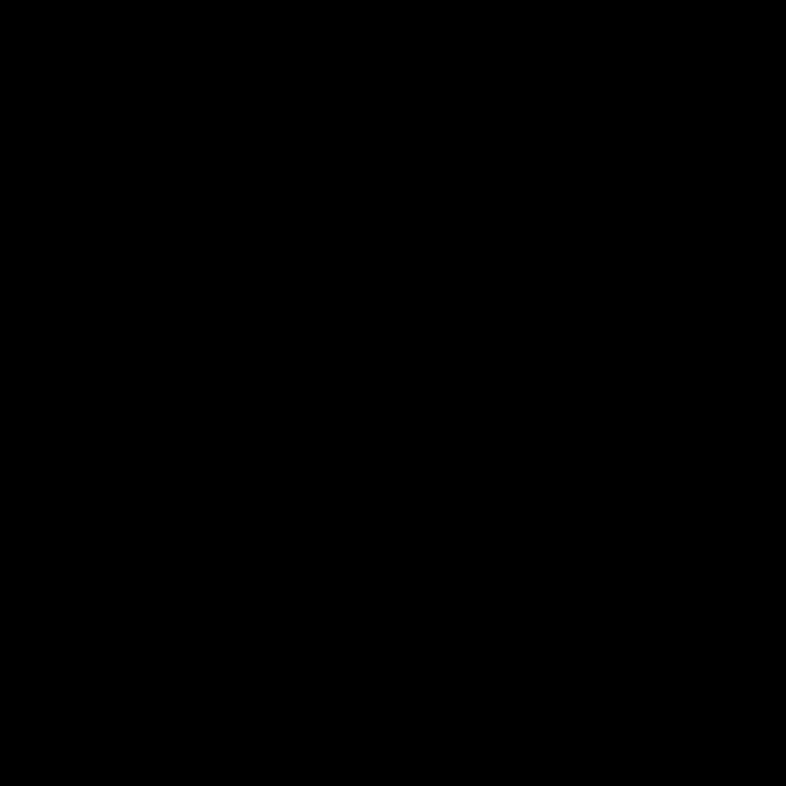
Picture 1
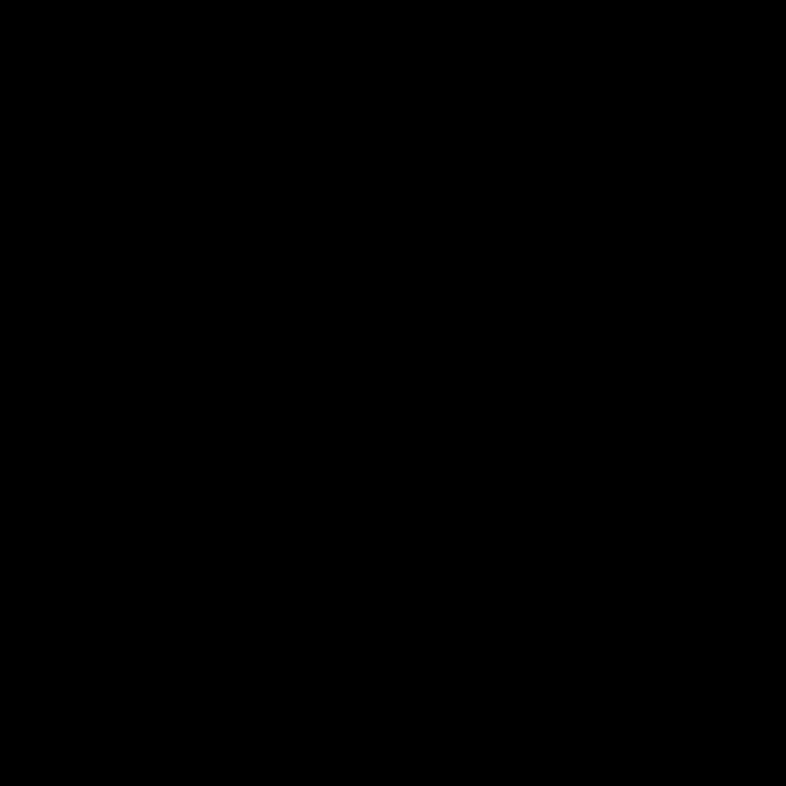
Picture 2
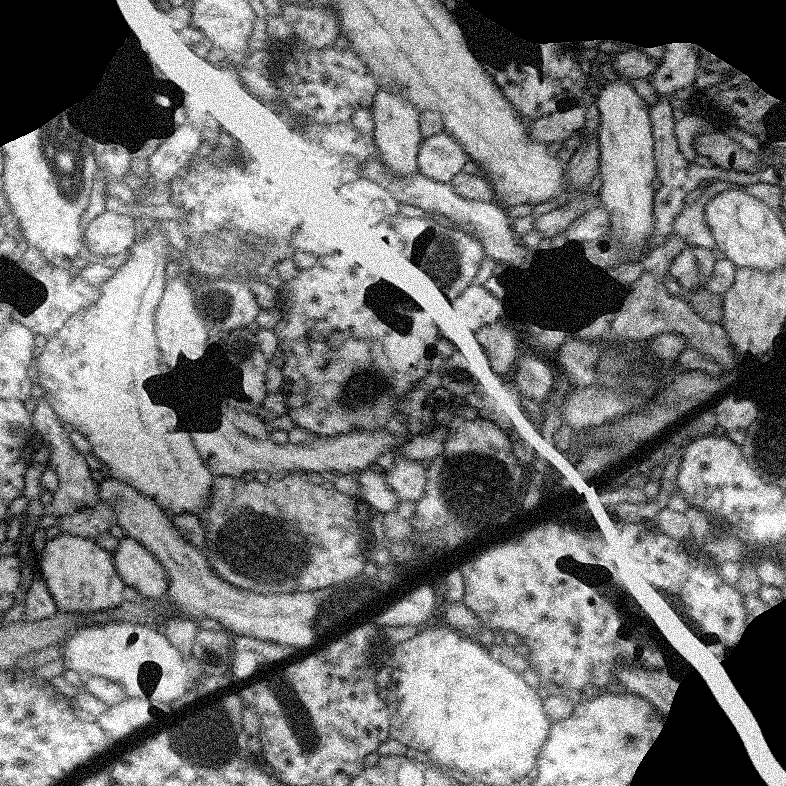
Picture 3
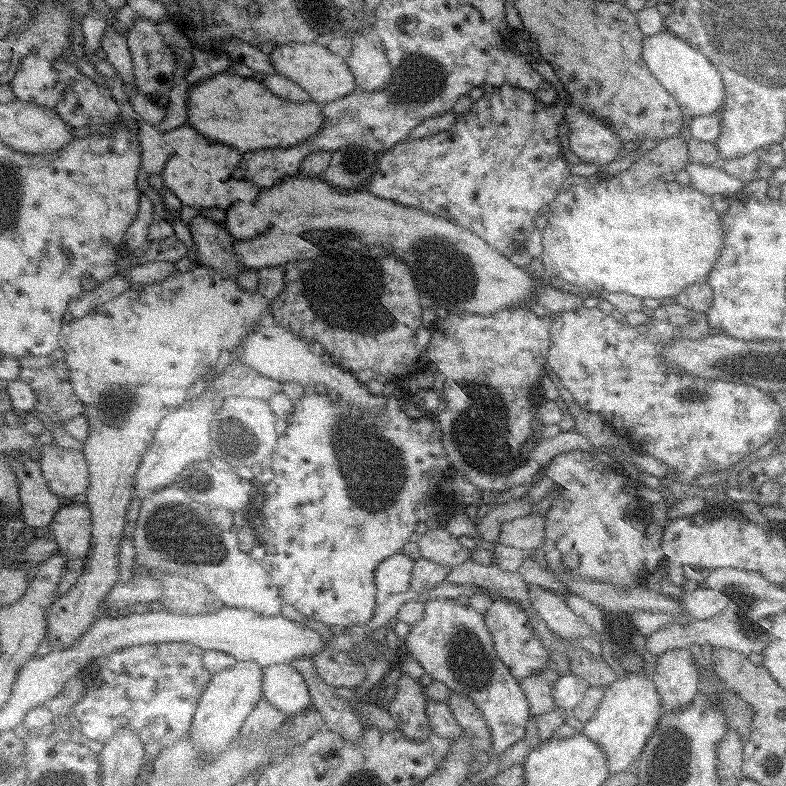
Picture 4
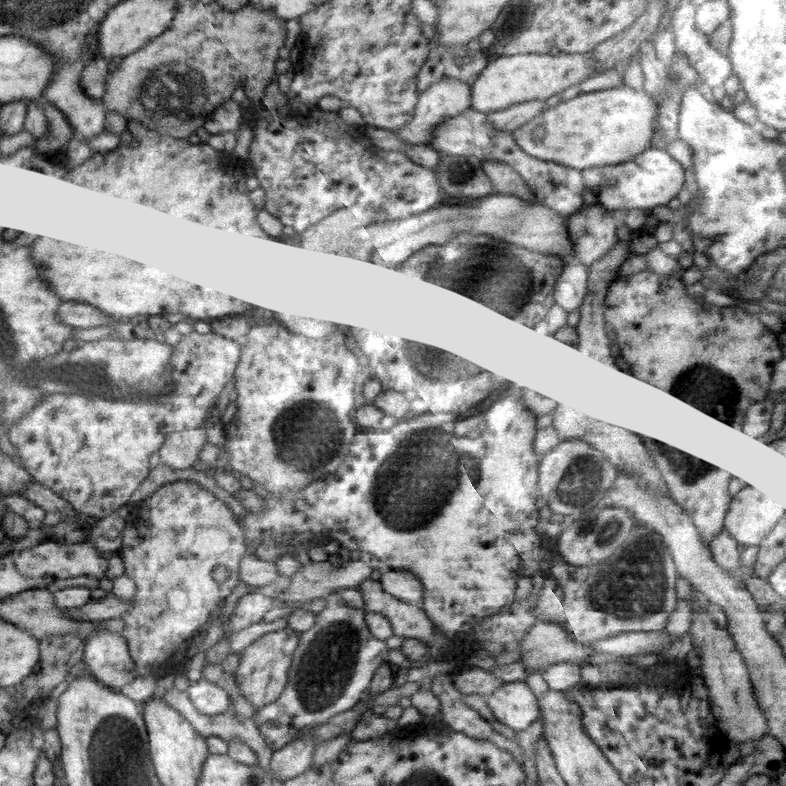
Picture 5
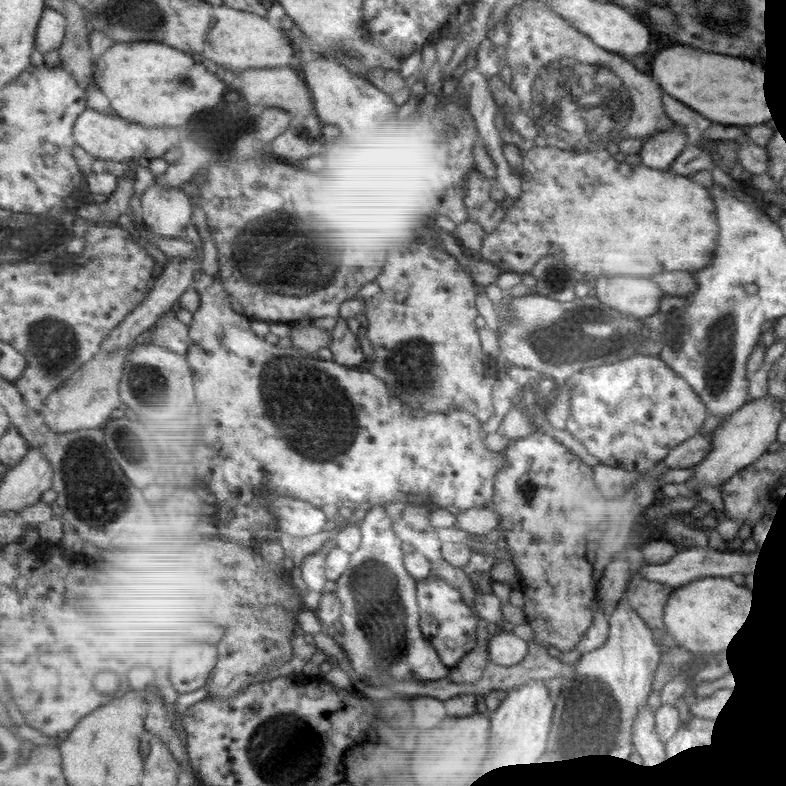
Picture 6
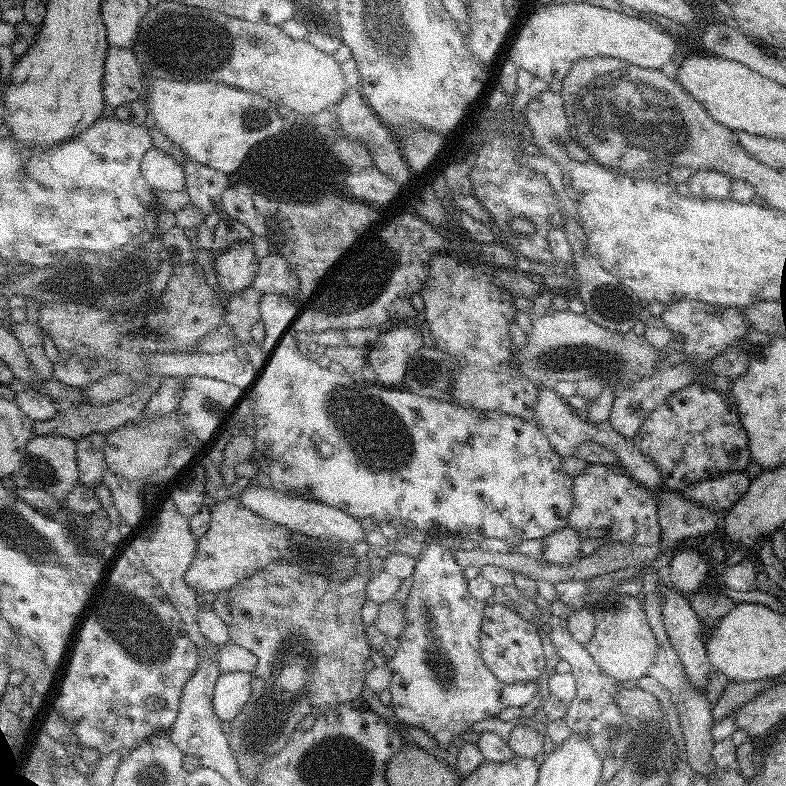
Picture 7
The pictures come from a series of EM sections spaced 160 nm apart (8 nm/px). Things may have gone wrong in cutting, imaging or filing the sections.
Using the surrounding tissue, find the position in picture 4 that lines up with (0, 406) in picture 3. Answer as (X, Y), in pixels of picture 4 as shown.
(69, 272)

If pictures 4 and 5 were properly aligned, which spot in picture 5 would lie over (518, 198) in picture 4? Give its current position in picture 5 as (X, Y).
(284, 177)

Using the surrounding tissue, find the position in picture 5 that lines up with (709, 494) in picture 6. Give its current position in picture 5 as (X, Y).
(9, 530)

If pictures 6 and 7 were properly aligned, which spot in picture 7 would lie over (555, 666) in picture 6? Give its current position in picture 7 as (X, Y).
(615, 694)

